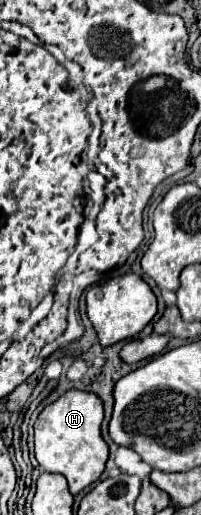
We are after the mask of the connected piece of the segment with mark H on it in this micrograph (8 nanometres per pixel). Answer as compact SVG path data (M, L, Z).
M71 389L47 405L35 421L35 459L45 473L61 473L69 481L71 495L95 483L105 471L109 447L101 437L103 403L95 393Z

